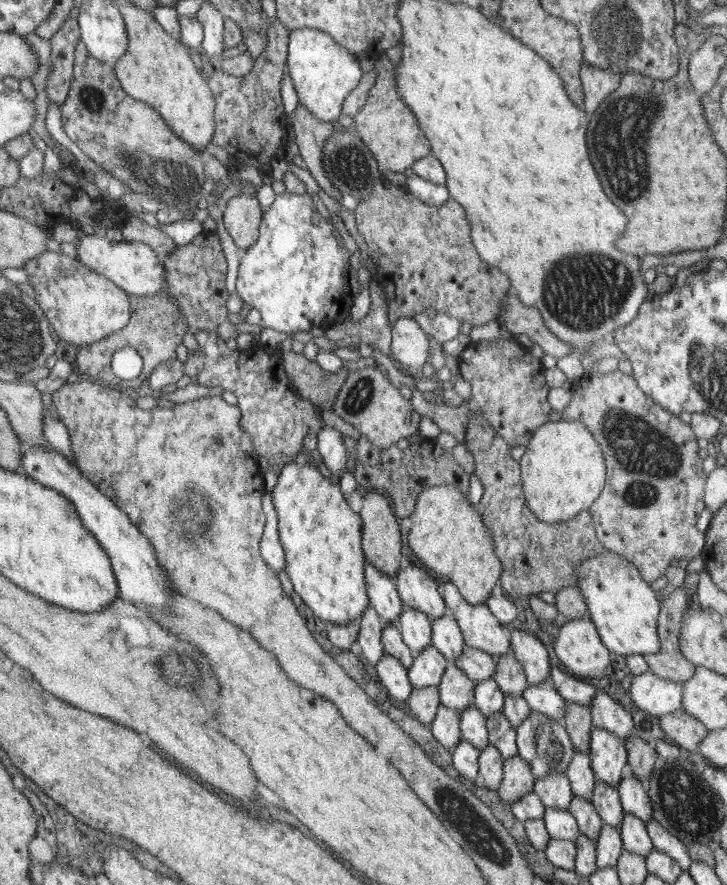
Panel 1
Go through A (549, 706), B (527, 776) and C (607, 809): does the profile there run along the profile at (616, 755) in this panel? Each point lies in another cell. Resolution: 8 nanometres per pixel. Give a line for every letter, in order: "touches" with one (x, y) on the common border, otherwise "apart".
A: apart
B: apart
C: touches (606, 783)

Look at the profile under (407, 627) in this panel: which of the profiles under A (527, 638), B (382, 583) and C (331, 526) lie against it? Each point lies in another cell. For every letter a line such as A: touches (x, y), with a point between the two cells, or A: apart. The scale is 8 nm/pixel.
A: apart
B: touches (399, 615)
C: apart

